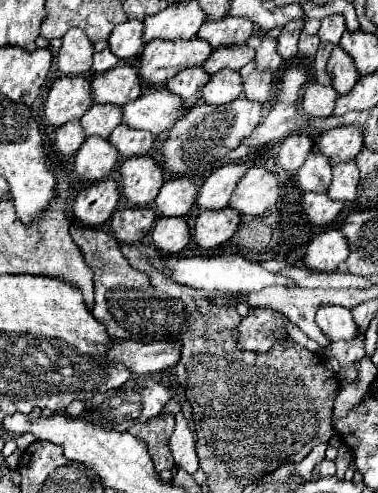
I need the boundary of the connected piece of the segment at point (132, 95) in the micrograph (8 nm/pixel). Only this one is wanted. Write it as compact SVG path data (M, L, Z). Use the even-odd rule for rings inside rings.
M117 65L107 73L91 79L93 103L115 103L125 105L141 95L141 81L137 69L131 65Z

